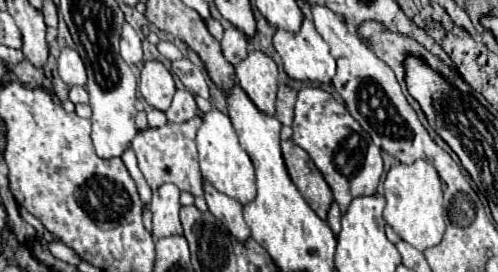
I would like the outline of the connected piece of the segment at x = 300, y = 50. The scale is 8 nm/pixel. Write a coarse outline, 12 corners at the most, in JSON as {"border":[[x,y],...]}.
{"border":[[311,19],[273,47],[291,79],[331,83],[335,61]]}

